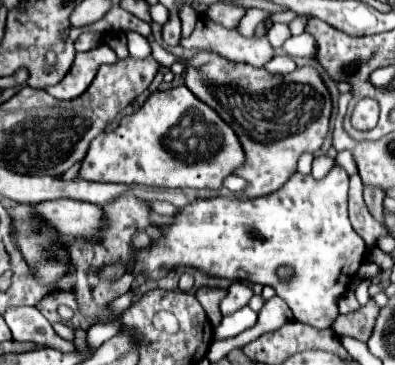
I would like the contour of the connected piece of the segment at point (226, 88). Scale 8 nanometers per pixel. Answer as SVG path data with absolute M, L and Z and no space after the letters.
M199 52L191 60L183 60L187 66L185 86L205 104L209 104L235 132L245 152L245 162L235 170L237 176L247 180L247 188L243 194L247 198L257 198L279 190L297 170L297 160L303 152L317 152L329 130L331 116L331 96L321 82L319 74L305 66L297 68L287 76L269 74L265 68L255 68L243 62L231 62L213 52Z

